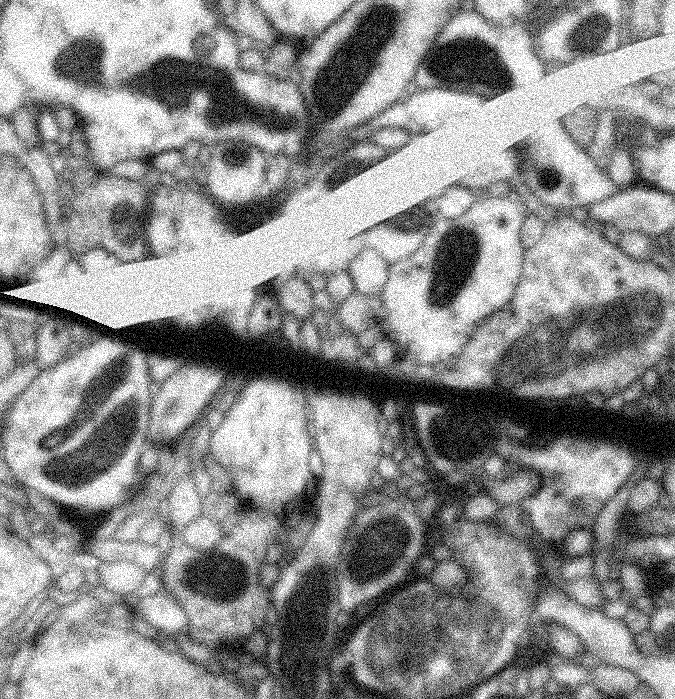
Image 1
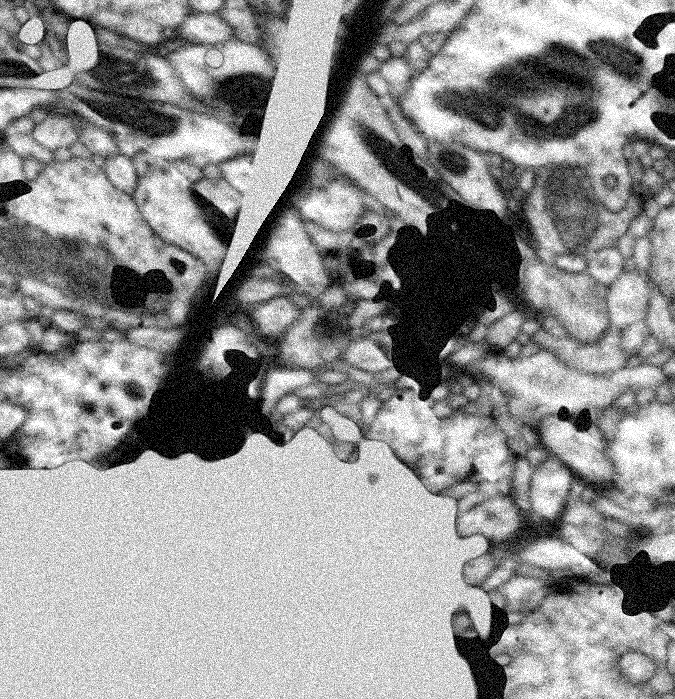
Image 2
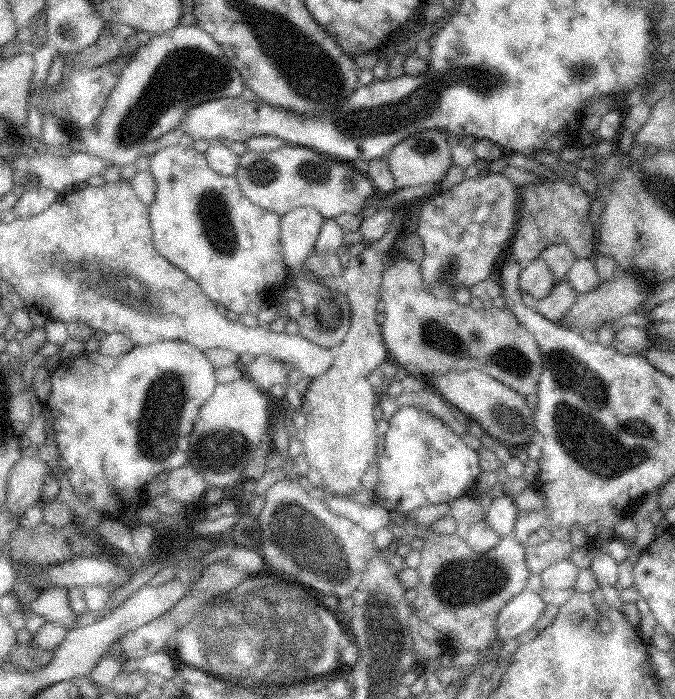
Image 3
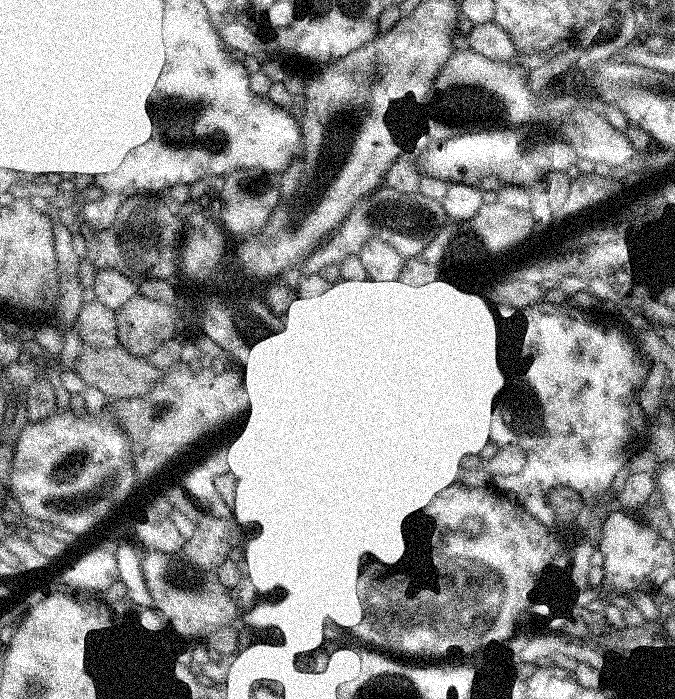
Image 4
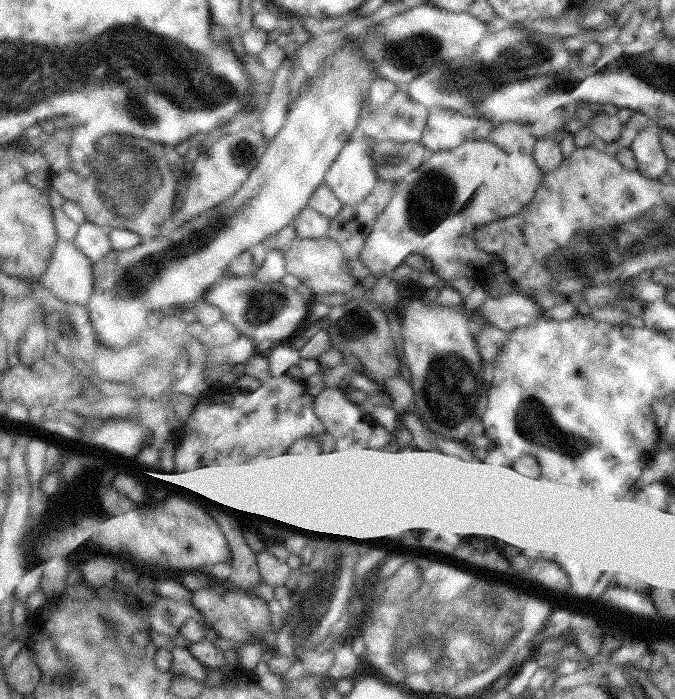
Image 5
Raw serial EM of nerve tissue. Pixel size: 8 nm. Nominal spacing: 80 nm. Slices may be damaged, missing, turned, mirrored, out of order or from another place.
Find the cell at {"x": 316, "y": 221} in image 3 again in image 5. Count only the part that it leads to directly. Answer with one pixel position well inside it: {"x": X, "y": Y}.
{"x": 352, "y": 176}

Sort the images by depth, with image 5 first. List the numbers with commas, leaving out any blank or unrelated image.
5, 2, 4, 1, 3

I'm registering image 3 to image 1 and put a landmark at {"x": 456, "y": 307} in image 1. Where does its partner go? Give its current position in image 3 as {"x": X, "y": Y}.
{"x": 218, "y": 259}

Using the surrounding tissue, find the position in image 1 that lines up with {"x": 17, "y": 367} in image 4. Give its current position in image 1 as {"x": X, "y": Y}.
{"x": 30, "y": 326}

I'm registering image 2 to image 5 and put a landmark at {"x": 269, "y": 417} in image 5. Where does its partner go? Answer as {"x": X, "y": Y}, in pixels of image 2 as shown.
{"x": 412, "y": 428}

